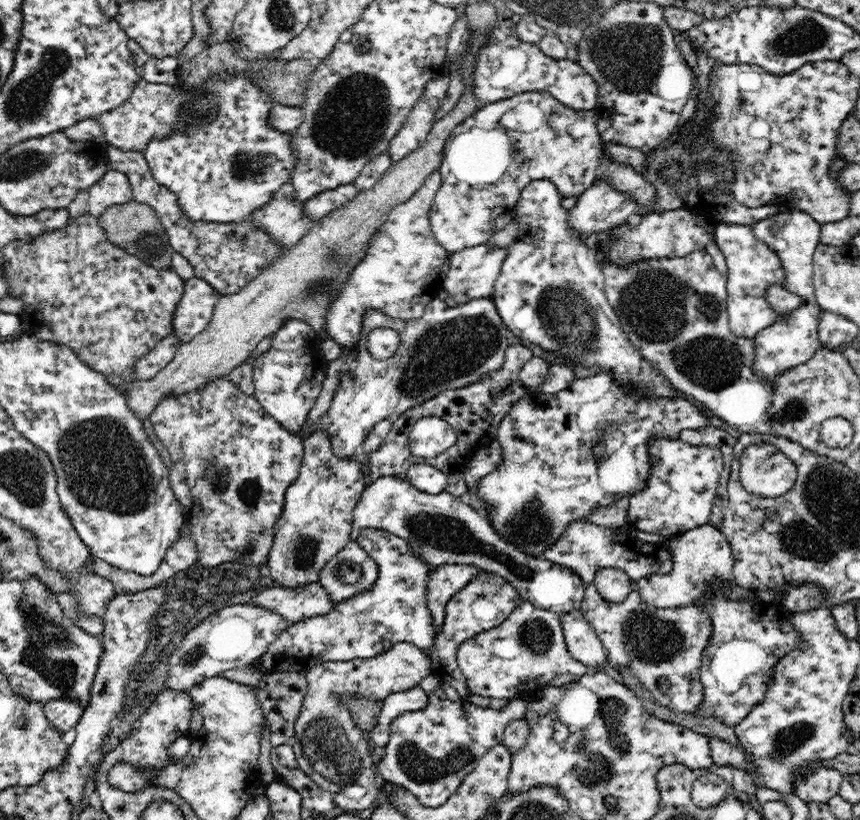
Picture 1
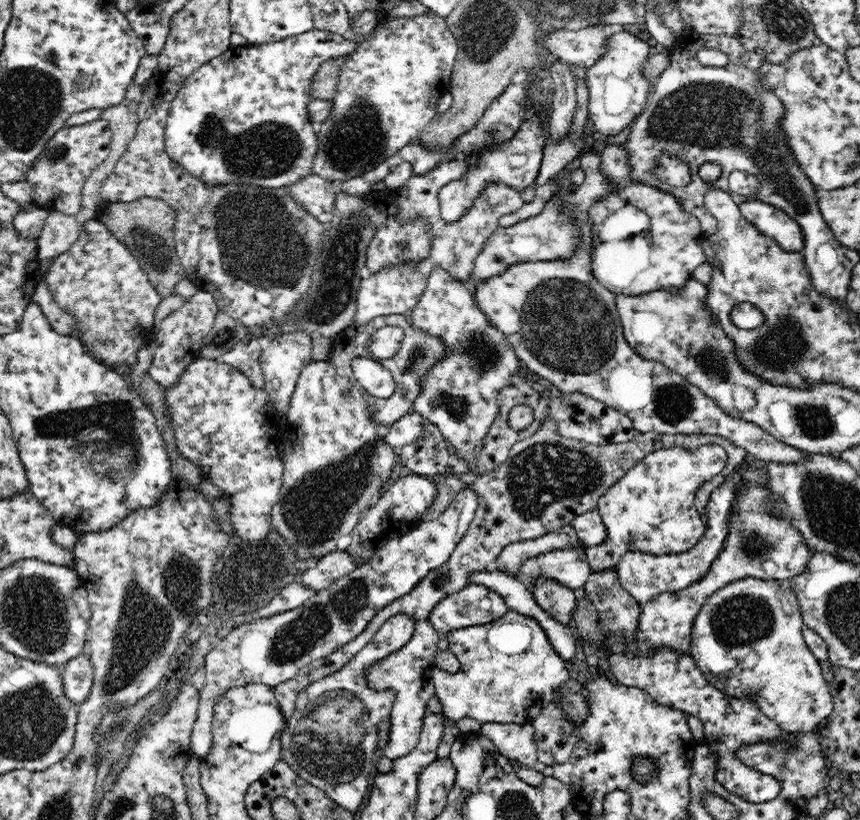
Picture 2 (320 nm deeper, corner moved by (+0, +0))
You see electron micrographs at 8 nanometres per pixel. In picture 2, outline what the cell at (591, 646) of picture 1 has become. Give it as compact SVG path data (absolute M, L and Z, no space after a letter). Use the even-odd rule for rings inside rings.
M540 578L531 587L538 605L542 610L552 616L552 619L560 621L564 625L573 621L573 612L576 608L576 591L559 585L552 578Z

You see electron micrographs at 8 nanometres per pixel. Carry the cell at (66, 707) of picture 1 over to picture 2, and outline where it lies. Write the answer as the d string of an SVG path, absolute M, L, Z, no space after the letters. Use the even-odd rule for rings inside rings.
M80 653L62 666L62 688L66 697L77 705L82 704L90 694L93 685L93 668L88 654Z

